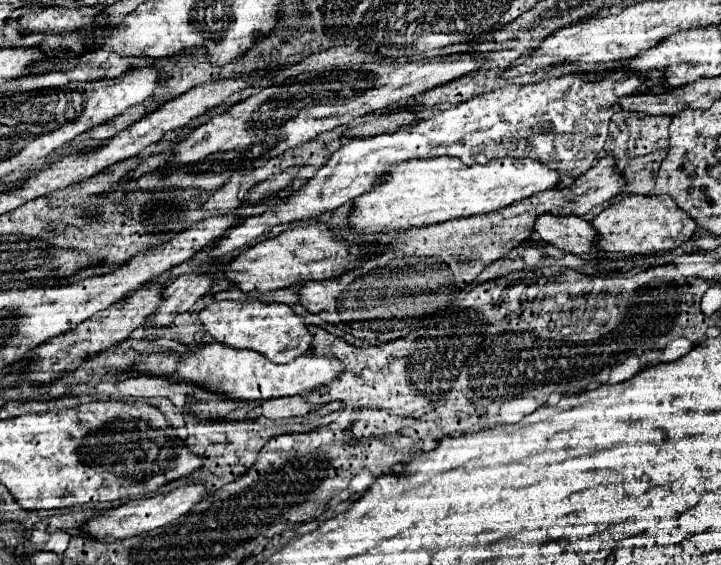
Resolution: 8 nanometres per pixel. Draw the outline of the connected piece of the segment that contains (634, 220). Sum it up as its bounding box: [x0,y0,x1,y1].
[592,195,696,255]

